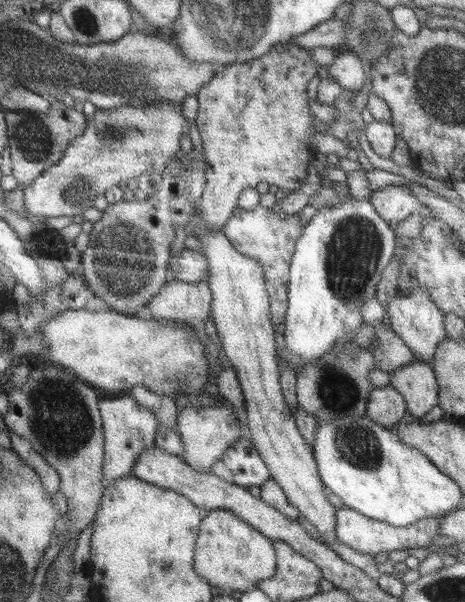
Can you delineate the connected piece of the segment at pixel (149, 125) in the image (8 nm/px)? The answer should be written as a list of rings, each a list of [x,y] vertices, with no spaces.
[[[151,103],[142,107],[131,105],[118,106],[111,110],[98,109],[88,117],[88,126],[82,135],[77,136],[71,146],[64,152],[56,165],[48,168],[34,182],[22,186],[24,208],[32,216],[56,218],[56,216],[76,216],[83,209],[93,206],[93,199],[105,194],[110,187],[124,186],[130,178],[138,178],[144,172],[156,170],[161,172],[170,160],[178,158],[180,138],[190,134],[195,121],[182,115],[183,104]]]

